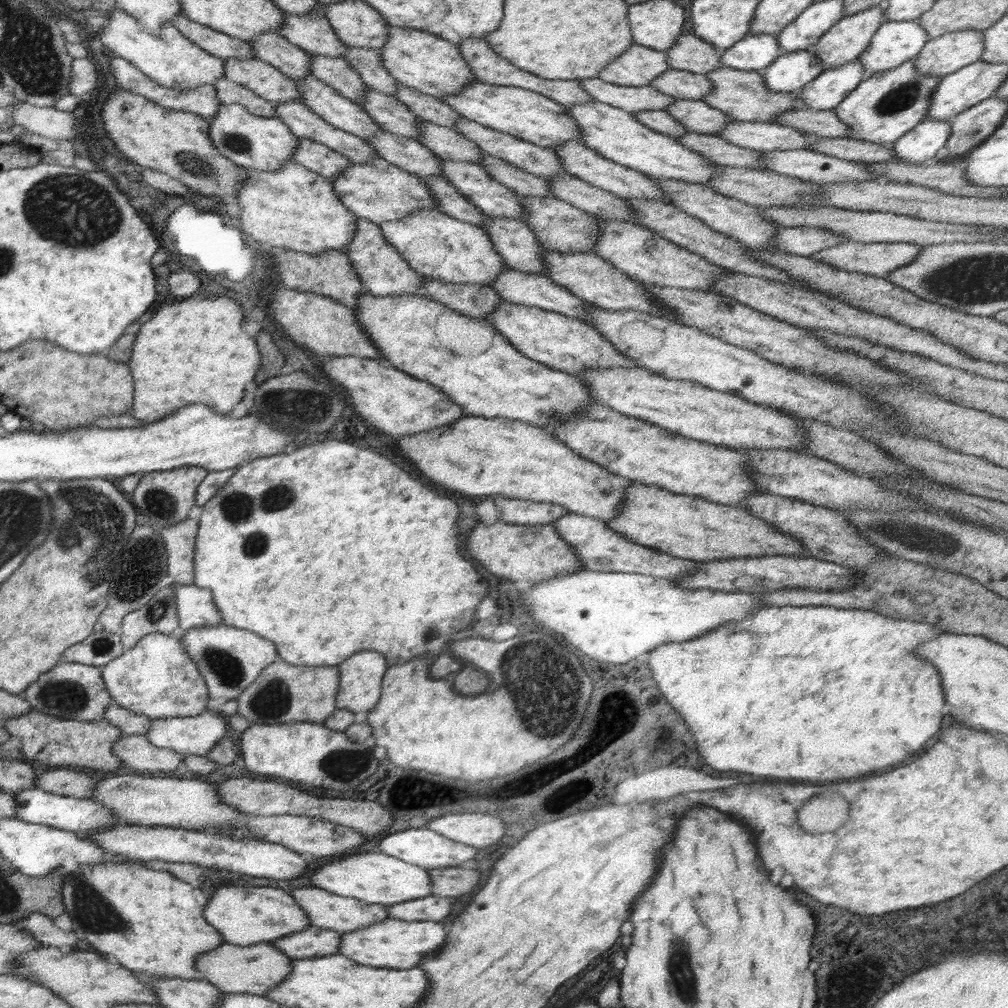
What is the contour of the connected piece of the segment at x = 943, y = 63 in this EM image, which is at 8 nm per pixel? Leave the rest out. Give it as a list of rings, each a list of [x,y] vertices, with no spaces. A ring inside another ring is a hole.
[[[957,30],[930,39],[915,59],[918,74],[946,76],[979,60],[984,50],[982,30]]]

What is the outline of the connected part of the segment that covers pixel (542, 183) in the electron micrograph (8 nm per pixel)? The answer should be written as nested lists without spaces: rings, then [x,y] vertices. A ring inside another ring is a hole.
[[[488,153],[478,163],[492,178],[520,195],[553,197],[549,189],[549,182],[544,177],[530,174]]]

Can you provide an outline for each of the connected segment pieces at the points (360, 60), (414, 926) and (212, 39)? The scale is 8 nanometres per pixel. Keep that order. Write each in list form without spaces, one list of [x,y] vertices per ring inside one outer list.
[[[346,45],[343,59],[362,77],[374,91],[394,96],[397,80],[383,67],[382,54],[378,50]]]
[[[390,916],[375,925],[341,933],[338,954],[364,966],[385,969],[409,969],[418,966],[421,958],[442,946],[447,932],[440,921],[403,921]]]
[[[180,13],[171,20],[171,25],[177,27],[185,36],[202,47],[204,51],[210,52],[221,59],[237,58],[248,60],[256,58],[254,48],[241,38],[221,33],[212,27],[192,22],[186,15]]]

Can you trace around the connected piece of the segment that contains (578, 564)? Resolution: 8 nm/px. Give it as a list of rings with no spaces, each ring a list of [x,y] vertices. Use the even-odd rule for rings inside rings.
[[[484,521],[478,522],[474,530],[466,538],[466,552],[472,558],[476,558],[488,572],[496,574],[498,577],[506,578],[518,584],[533,584],[540,581],[547,581],[552,577],[575,573],[583,568],[582,561],[575,555],[575,550],[570,543],[567,543],[555,530],[554,525],[513,525],[503,521],[486,524]]]

